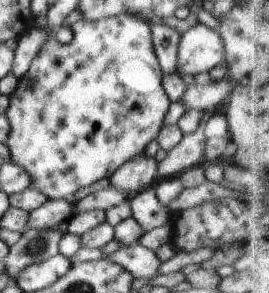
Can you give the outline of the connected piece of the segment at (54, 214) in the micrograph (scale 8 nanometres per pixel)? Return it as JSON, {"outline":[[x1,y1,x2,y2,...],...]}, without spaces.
{"outline":[[47,199,43,206,39,206,36,210,29,213,28,228,35,230,57,229,57,227,67,221,72,214,72,206,74,202,68,200,50,200]]}

